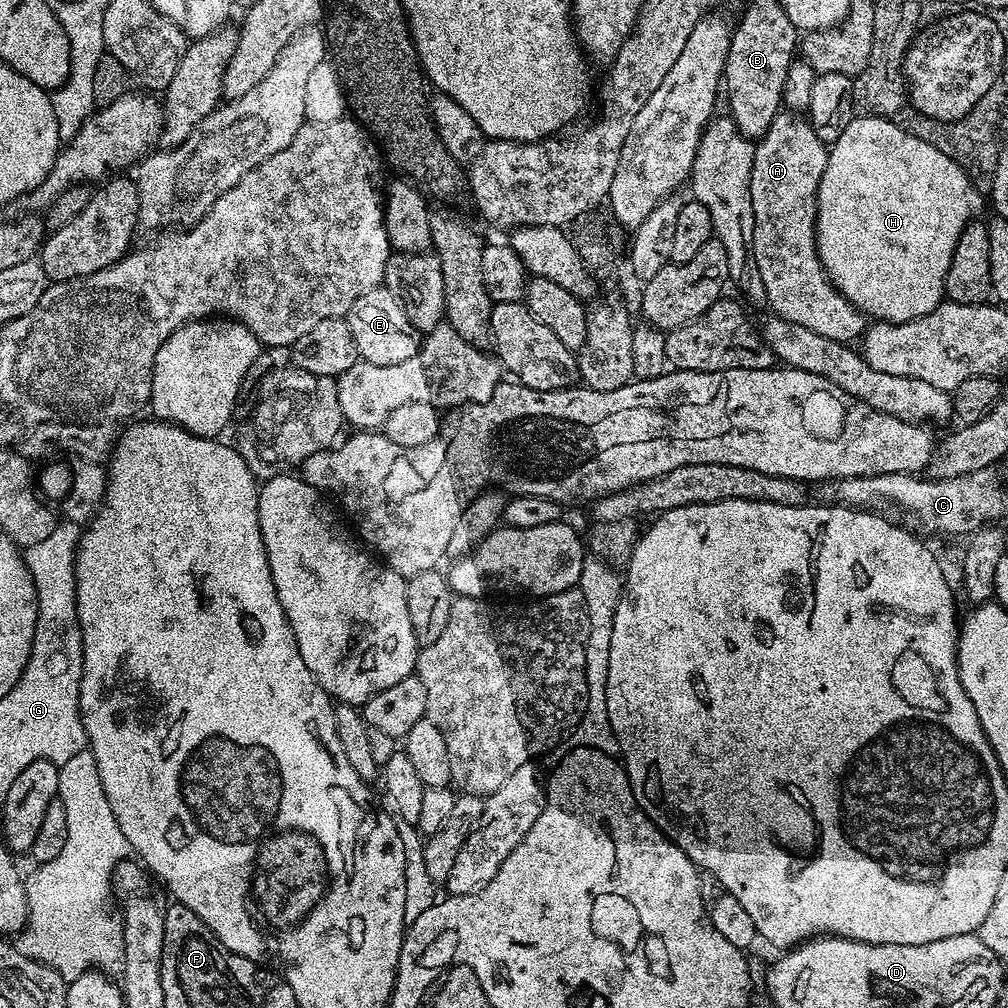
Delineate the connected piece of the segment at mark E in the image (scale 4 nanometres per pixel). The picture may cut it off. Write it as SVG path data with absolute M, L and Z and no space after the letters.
M386 286L366 290L362 298L350 306L346 317L350 334L354 338L356 355L363 363L374 366L398 366L410 358L422 347L422 336L407 317L406 310L399 299Z

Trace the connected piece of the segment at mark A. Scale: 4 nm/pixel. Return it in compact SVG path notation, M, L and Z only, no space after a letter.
M784 110L774 118L766 134L755 141L754 147L756 153L748 191L754 206L752 253L762 278L764 300L772 307L769 308L771 315L780 316L786 322L794 322L798 326L806 326L806 330L814 330L814 334L822 334L822 338L843 344L859 341L866 331L864 313L857 310L828 281L822 262L816 256L816 191L828 161L829 145L822 143L818 134L814 134L812 125L803 115Z

